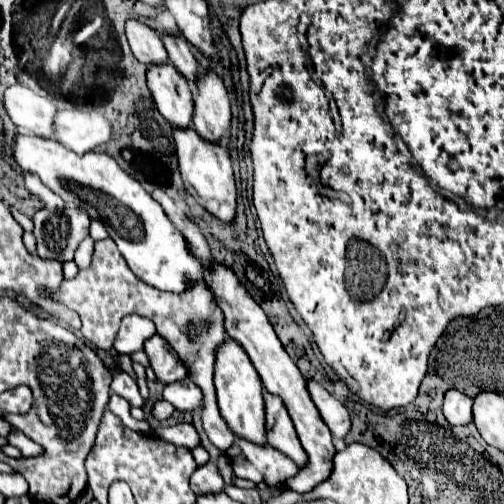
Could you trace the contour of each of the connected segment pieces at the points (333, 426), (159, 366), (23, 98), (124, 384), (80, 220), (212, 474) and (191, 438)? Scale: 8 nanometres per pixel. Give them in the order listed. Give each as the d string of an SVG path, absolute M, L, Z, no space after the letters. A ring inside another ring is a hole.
M309 383L307 385L311 399L315 401L323 421L327 423L327 427L331 429L333 437L343 439L349 431L351 431L351 419L347 409L341 405L341 401L337 401L329 391L325 391L319 383Z
M153 335L151 339L145 341L145 353L149 357L151 369L155 371L155 377L161 383L173 383L173 381L181 381L187 377L187 369L183 367L183 363L177 359L177 355L169 349L167 341L163 341L163 337Z
M13 85L7 87L3 95L3 107L15 123L17 131L33 133L39 137L53 137L51 127L57 107L49 99L37 95L25 85Z
M119 373L117 377L113 377L113 383L111 383L111 391L121 395L123 399L129 401L129 405L133 407L143 407L143 397L139 393L139 387L135 383L135 379L127 373Z
M81 207L73 209L63 209L63 211L51 211L51 209L41 209L33 215L33 235L37 241L37 255L43 259L55 259L55 261L71 261L77 245L89 235L89 215Z
M209 461L207 465L199 467L193 475L191 475L191 489L195 495L215 495L223 491L223 477L219 475L217 467L213 461Z
M177 423L173 427L157 427L151 431L151 435L157 435L163 441L169 441L177 447L187 447L187 449L195 449L199 445L199 433L195 431L195 427L191 423Z

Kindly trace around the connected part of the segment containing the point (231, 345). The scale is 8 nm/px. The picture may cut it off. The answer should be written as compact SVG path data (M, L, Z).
M227 339L217 349L215 361L215 389L217 389L217 405L221 417L225 417L227 427L241 439L247 439L255 445L267 445L265 437L265 401L263 401L263 385L249 361L247 353L233 339Z

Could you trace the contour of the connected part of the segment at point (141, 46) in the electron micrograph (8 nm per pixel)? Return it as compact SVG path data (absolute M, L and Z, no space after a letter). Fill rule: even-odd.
M129 19L125 29L127 29L127 39L131 45L131 51L139 63L143 63L145 67L151 67L151 65L169 61L163 41L155 29L143 25L137 19Z

